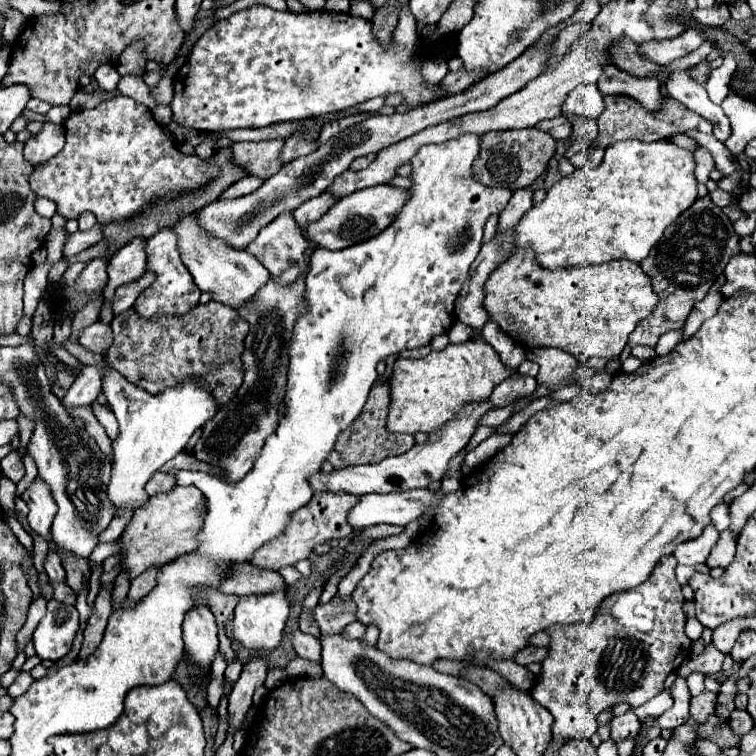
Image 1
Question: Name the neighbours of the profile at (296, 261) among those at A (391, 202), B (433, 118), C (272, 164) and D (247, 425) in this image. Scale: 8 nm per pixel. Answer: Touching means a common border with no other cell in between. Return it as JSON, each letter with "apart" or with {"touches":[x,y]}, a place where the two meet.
{"A":{"touches":[306,236]},"B":{"touches":[266,225]},"C":"apart","D":{"touches":[287,284]}}

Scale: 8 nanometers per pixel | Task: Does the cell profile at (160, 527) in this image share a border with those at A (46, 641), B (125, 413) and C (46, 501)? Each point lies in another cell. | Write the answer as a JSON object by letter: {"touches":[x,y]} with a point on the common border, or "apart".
{"A":"apart","B":{"touches":[143,507]},"C":"apart"}

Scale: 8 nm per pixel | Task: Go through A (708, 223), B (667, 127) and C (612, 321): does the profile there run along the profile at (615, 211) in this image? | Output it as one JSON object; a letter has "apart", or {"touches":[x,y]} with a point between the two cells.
{"A":{"touches":[665,230]},"B":{"touches":[636,139]},"C":{"touches":[573,266]}}

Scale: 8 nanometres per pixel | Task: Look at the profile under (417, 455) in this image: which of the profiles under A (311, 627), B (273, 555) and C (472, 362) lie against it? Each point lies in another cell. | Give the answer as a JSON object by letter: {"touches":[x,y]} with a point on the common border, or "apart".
{"A":"apart","B":{"touches":[338,491]},"C":{"touches":[457,414]}}

